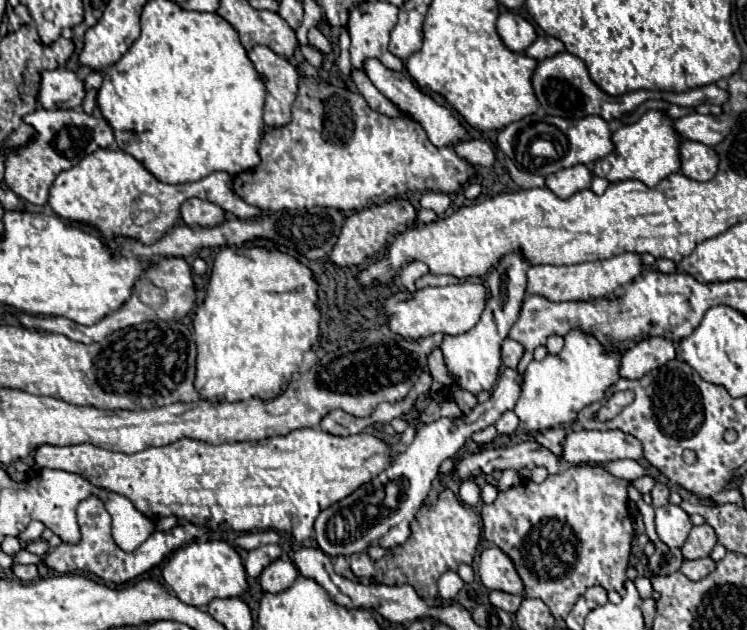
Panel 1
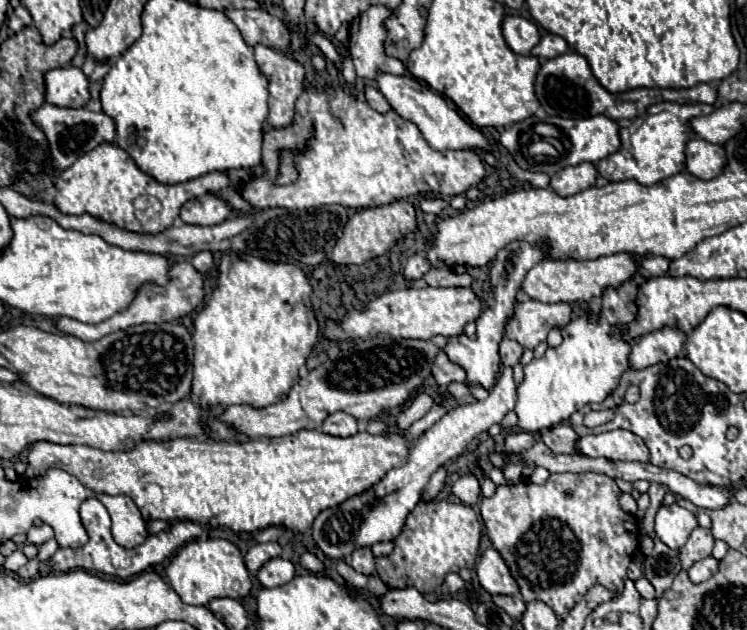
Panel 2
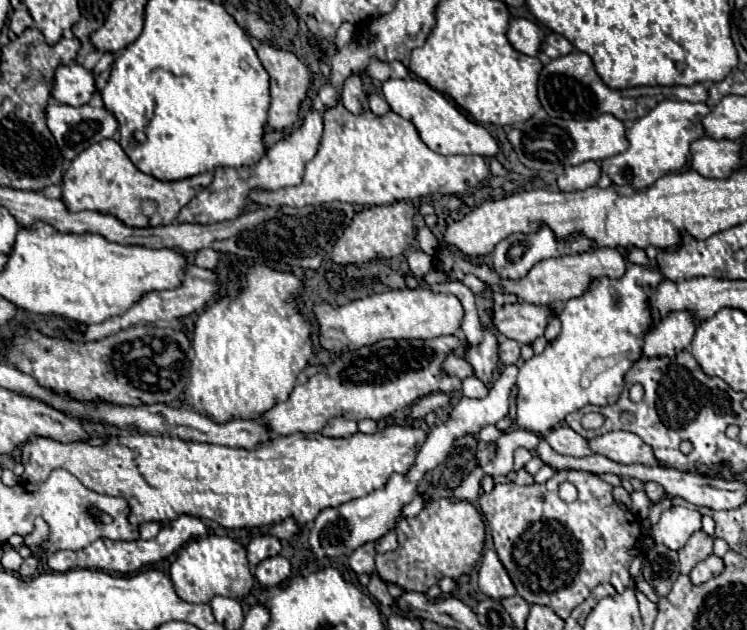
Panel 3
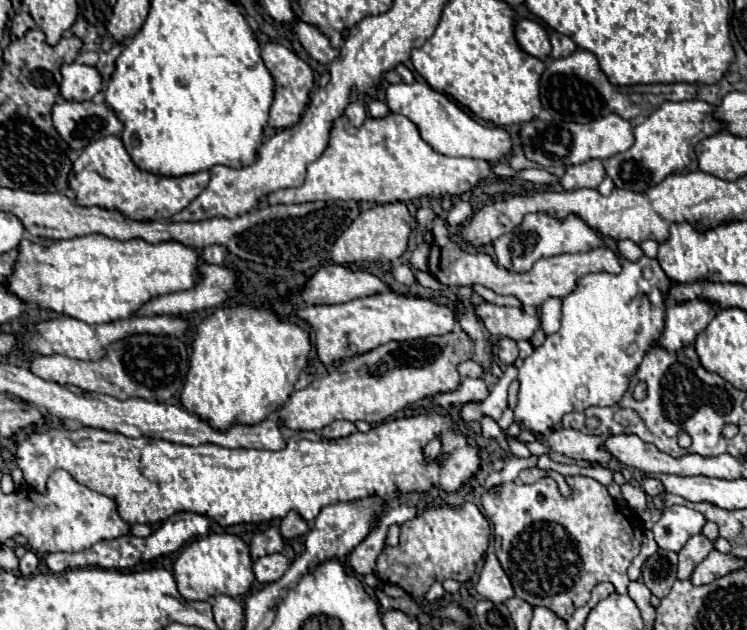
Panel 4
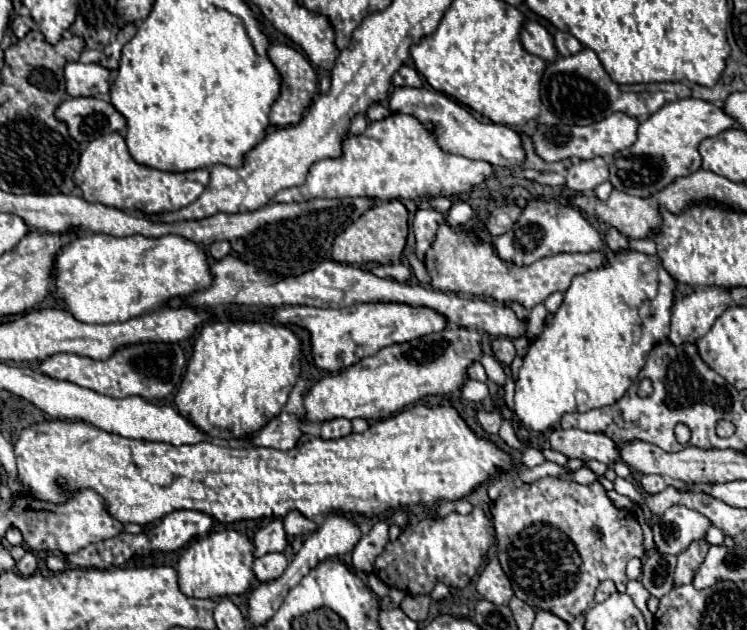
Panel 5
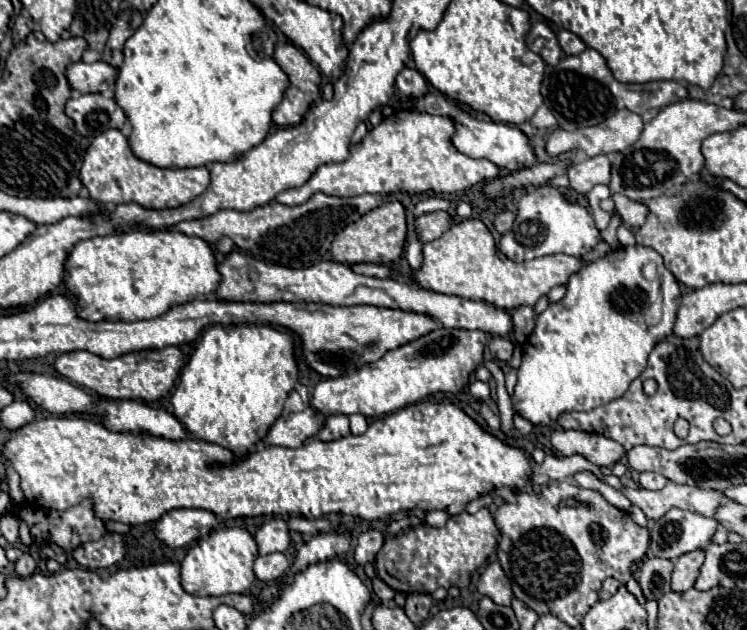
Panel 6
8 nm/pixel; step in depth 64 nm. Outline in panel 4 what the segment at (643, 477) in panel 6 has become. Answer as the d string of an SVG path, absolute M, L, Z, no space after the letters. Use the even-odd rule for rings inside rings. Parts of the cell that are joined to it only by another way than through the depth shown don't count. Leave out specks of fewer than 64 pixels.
M644 478L642 490L644 490L648 496L658 496L658 494L664 492L664 484L660 484L660 480L656 480L656 478Z

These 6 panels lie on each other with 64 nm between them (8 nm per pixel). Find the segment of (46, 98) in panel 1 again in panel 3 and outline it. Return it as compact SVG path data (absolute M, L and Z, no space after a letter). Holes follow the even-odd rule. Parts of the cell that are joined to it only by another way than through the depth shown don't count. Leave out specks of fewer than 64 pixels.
M76 62L60 66L56 70L52 96L58 102L70 104L70 106L82 106L90 102L94 92L96 92L96 84L94 84L92 70L86 70Z

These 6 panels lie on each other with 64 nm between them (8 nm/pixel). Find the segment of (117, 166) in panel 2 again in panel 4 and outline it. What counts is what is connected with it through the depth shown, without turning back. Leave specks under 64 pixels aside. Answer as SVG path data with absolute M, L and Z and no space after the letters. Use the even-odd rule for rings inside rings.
M104 136L88 144L80 158L74 162L68 178L80 206L102 206L108 210L118 210L132 220L168 220L186 208L206 188L208 180L208 172L166 178L140 170L126 152L120 136Z

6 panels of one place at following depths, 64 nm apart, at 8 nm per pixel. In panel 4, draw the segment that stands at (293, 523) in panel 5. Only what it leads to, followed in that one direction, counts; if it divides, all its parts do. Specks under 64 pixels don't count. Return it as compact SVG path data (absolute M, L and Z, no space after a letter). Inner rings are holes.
M290 512L286 518L282 518L280 530L282 530L284 538L294 538L294 536L306 534L310 530L310 526L298 512Z

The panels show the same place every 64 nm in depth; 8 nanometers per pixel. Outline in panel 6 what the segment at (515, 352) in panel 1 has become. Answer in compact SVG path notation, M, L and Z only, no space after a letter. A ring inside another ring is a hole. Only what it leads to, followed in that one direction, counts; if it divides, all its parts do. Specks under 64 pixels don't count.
M494 336L492 342L488 344L490 348L490 354L494 360L500 360L500 362L508 362L512 358L512 342L508 338L502 338L502 336Z

